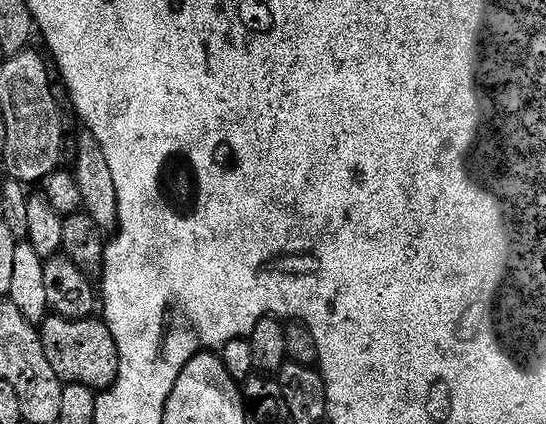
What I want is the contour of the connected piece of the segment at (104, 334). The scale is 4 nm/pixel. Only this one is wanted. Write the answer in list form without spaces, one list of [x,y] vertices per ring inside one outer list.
[[[51,313],[43,320],[38,333],[49,365],[53,365],[54,372],[64,384],[85,385],[96,393],[115,384],[119,375],[117,341],[113,341],[113,333],[102,318],[66,319]]]

